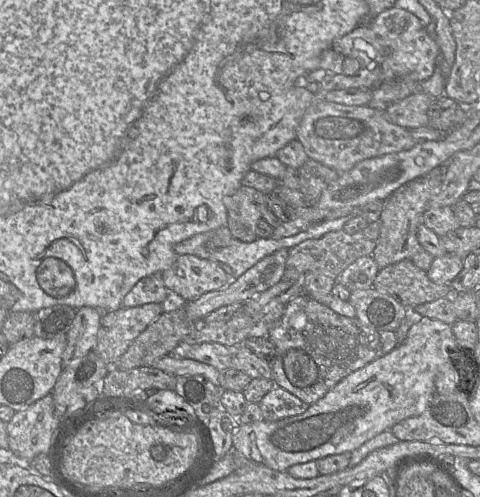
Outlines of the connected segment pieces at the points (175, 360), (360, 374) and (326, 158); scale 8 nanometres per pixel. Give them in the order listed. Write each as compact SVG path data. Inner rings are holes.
M168 354L153 362L152 367L161 369L174 376L203 375L215 386L220 387L221 371L206 363L181 357L176 354Z
M422 317L396 348L344 377L324 397L309 405L303 414L275 422L260 420L240 425L233 435L233 447L250 461L277 471L287 471L293 465L317 461L330 455L352 453L378 434L390 430L395 424L422 414L436 393L435 379L440 368L448 362L455 366L456 356L458 348L452 326Z
M325 99L316 101L307 109L297 128L297 139L308 158L333 169L339 175L363 160L409 150L418 142L411 136L410 130L389 121L385 111Z

